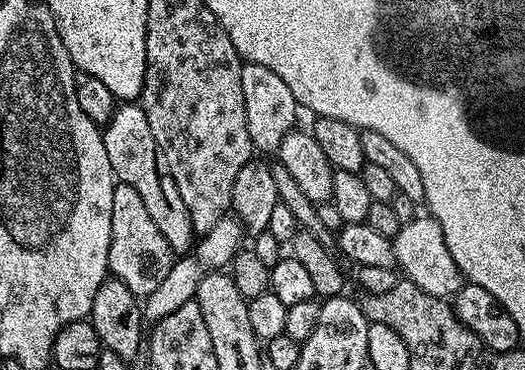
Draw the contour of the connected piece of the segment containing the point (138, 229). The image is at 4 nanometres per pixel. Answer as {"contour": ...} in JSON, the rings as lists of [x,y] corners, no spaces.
{"contour":[[[114,184],[111,195],[111,243],[109,244],[109,273],[117,277],[127,287],[127,291],[134,293],[139,299],[147,298],[155,287],[166,278],[175,260],[173,248],[163,239],[159,227],[151,220],[151,214],[143,204],[143,199],[135,192],[135,187]]]}

